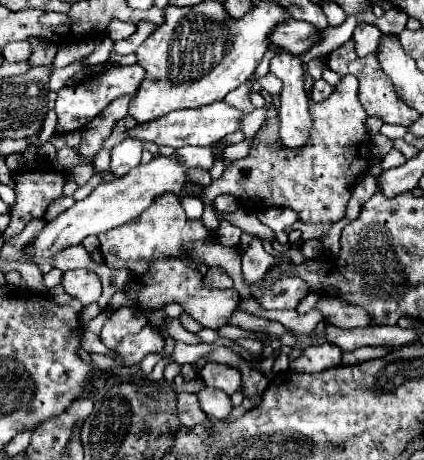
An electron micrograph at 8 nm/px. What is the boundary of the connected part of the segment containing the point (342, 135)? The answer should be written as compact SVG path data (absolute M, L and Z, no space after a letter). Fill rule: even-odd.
M350 74L342 76L332 96L324 102L310 104L310 116L310 140L300 148L286 148L278 142L280 120L276 106L270 104L262 128L252 138L248 156L226 166L224 174L212 180L212 184L200 186L188 182L184 190L204 204L212 204L220 194L232 194L246 210L284 206L294 210L304 224L332 224L342 220L354 182L368 170L370 162L370 134L366 132L368 114L358 106L358 78ZM336 94L340 96L336 98Z

